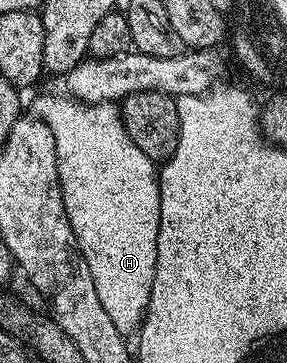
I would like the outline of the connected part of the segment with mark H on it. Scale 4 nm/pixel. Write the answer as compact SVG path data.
M60 96L61 98L41 98L37 102L36 117L45 119L45 123L51 128L55 136L55 152L57 153L57 167L61 177L61 191L63 192L63 204L67 212L67 220L71 220L71 228L77 237L77 247L87 260L87 268L91 268L91 280L95 284L95 292L103 304L107 316L111 316L111 324L119 328L123 335L132 335L131 332L140 331L141 323L145 320L145 312L149 309L149 297L151 296L151 284L155 280L155 264L157 263L157 237L159 236L159 220L161 219L161 183L159 170L154 159L148 158L135 144L121 119L120 109L113 102L86 102L72 96Z

